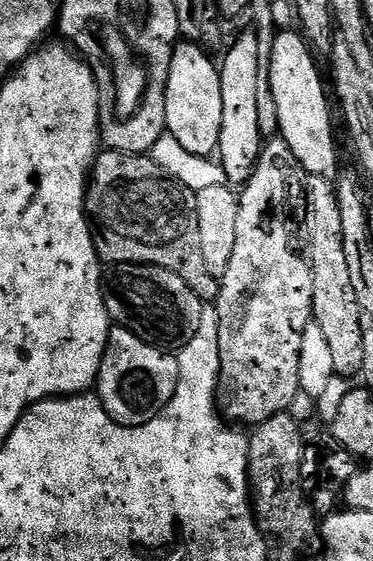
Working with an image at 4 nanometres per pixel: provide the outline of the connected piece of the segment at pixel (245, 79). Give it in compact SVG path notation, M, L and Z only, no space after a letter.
M253 31L240 34L231 43L230 50L228 49L229 45L221 54L223 57L218 70L220 99L224 102L224 119L220 127L216 157L224 167L227 182L231 186L242 187L253 175L264 144L258 121L258 92L260 92L260 79L264 76L264 70L260 67L260 43Z

